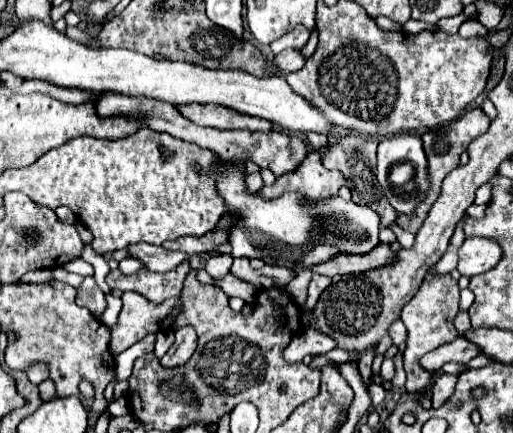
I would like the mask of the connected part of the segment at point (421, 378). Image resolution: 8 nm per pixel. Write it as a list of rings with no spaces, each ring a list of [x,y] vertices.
[[[427,275],[427,279],[423,281],[421,289],[417,291],[417,295],[403,307],[401,311],[401,319],[407,327],[407,349],[405,349],[405,371],[407,371],[407,383],[405,389],[411,395],[421,395],[427,391],[427,387],[433,381],[433,373],[427,373],[425,369],[419,369],[419,357],[423,357],[427,351],[437,349],[445,343],[451,343],[459,337],[453,319],[459,311],[459,287],[457,281],[451,279],[449,275]]]

